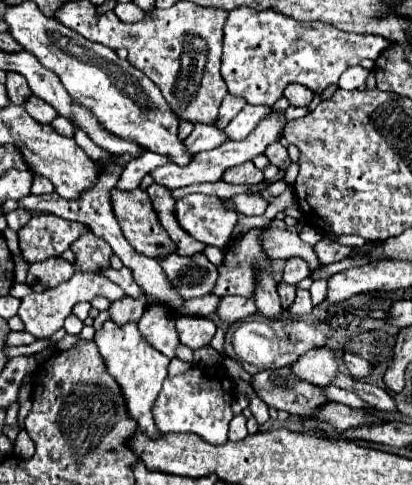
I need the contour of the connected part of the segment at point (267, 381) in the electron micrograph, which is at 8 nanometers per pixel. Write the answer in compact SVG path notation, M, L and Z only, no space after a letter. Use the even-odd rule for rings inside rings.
M291 367L267 369L253 375L257 395L275 409L283 409L295 417L315 415L319 407L329 403L321 387L299 379Z

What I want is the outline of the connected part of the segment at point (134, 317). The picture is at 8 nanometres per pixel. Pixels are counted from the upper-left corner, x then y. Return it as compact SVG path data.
M125 295L123 299L111 303L109 313L111 313L111 319L117 325L123 325L123 323L129 323L129 321L139 321L143 311L145 311L145 305L147 305L145 295L139 295L139 297Z

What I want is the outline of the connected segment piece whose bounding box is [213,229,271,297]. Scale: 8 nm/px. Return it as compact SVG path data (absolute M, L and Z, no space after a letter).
M249 229L241 239L229 243L225 251L225 263L219 269L215 281L215 295L243 295L251 297L255 291L253 261L271 261L259 243L261 229Z

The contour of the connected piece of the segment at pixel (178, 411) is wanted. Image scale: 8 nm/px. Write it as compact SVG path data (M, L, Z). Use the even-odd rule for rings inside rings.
M193 365L189 371L165 379L163 389L153 403L153 419L161 433L195 433L213 445L221 445L227 441L229 421L233 419L231 397L233 385L223 367Z

